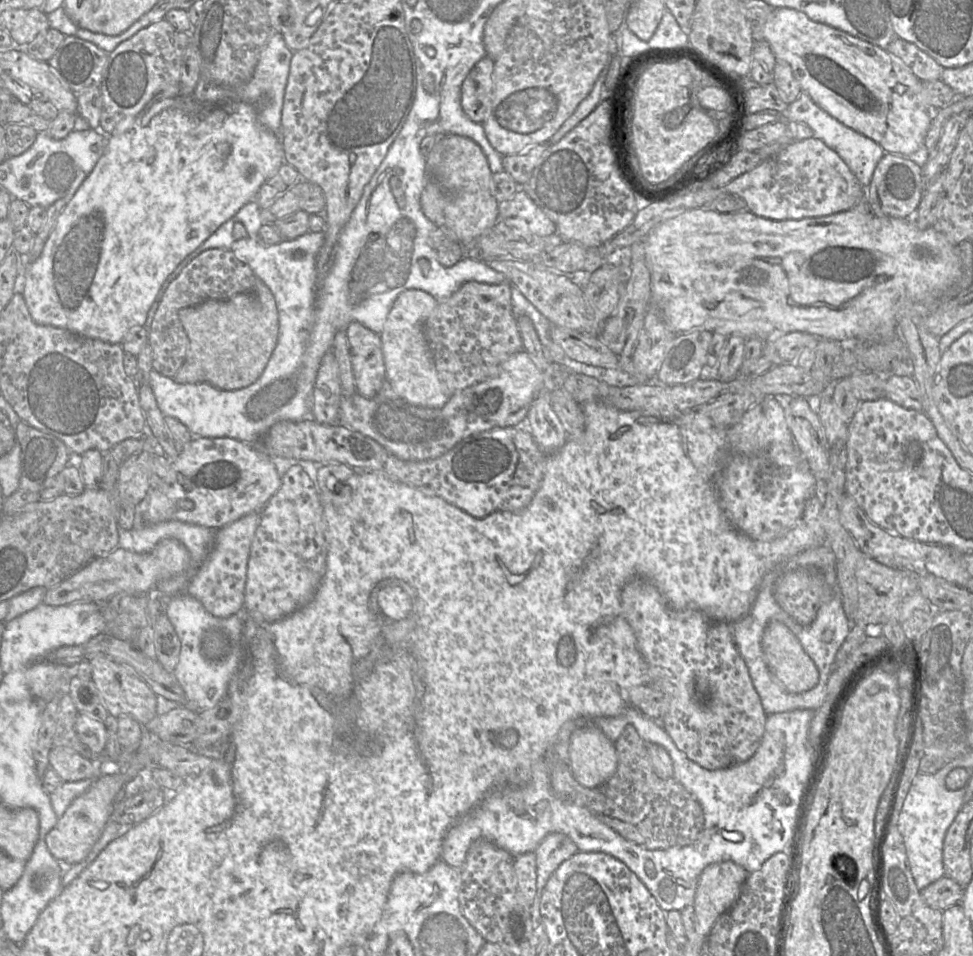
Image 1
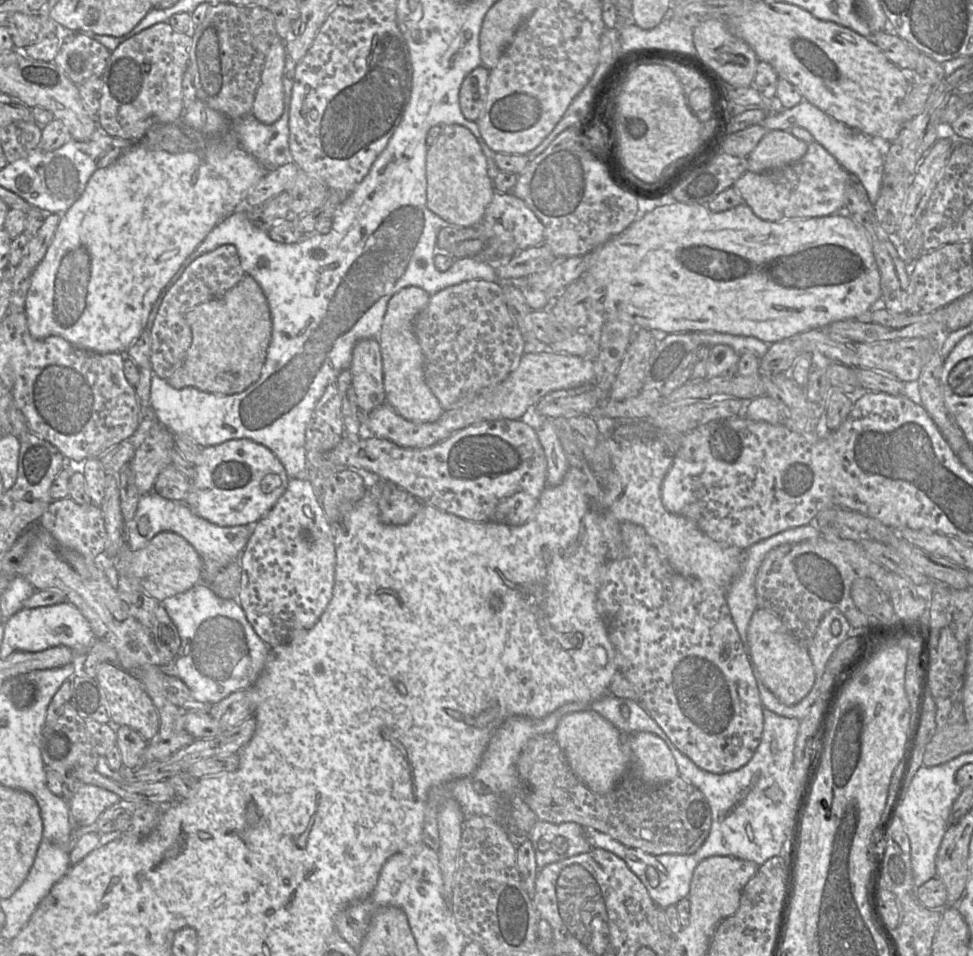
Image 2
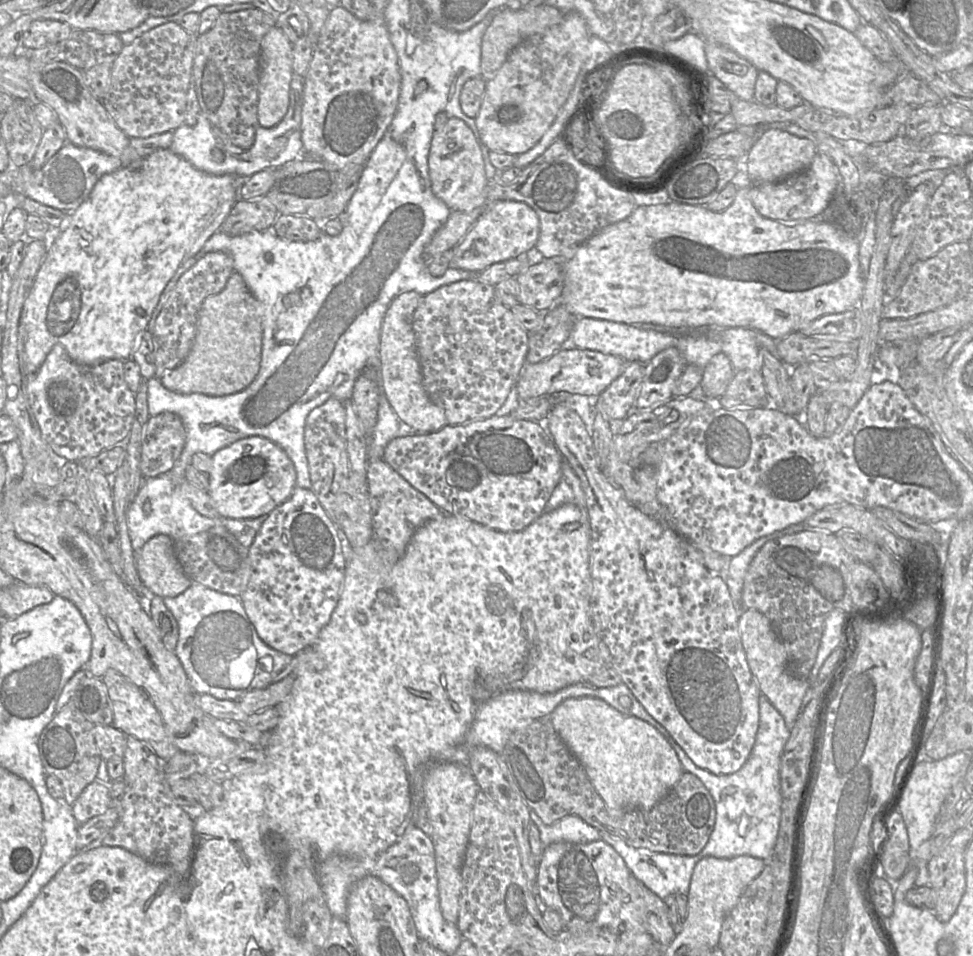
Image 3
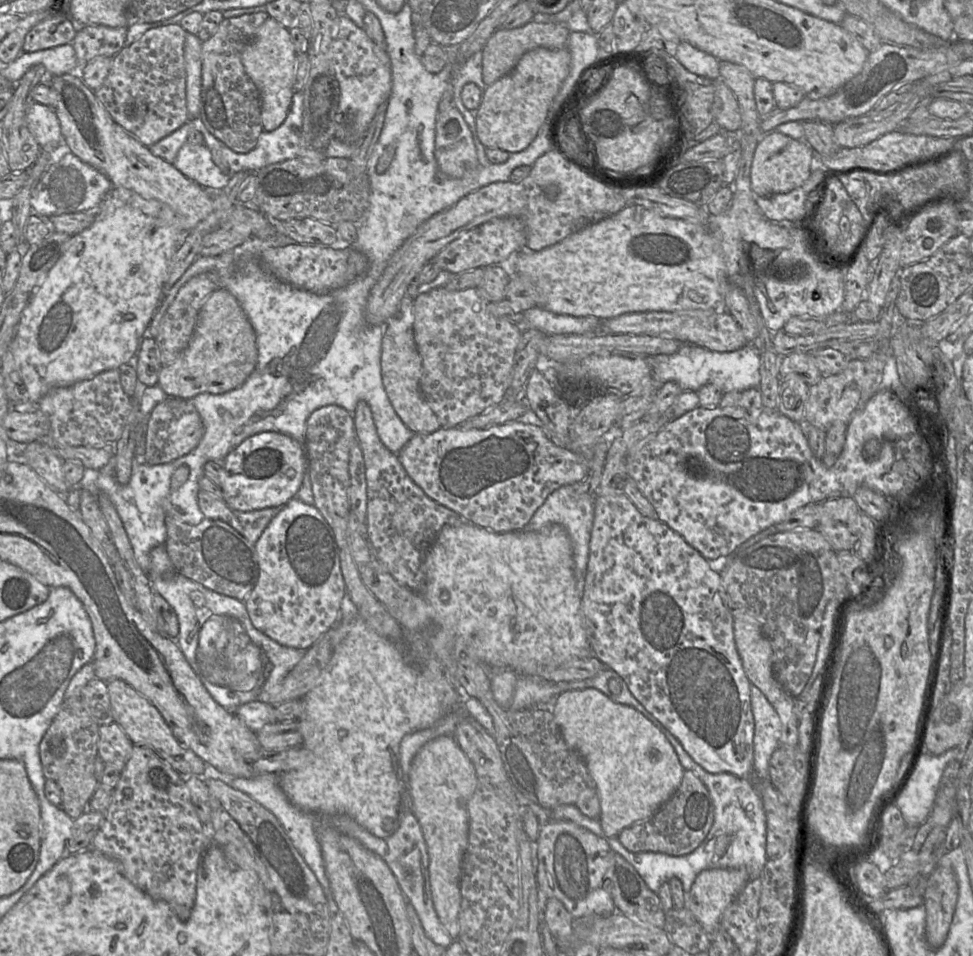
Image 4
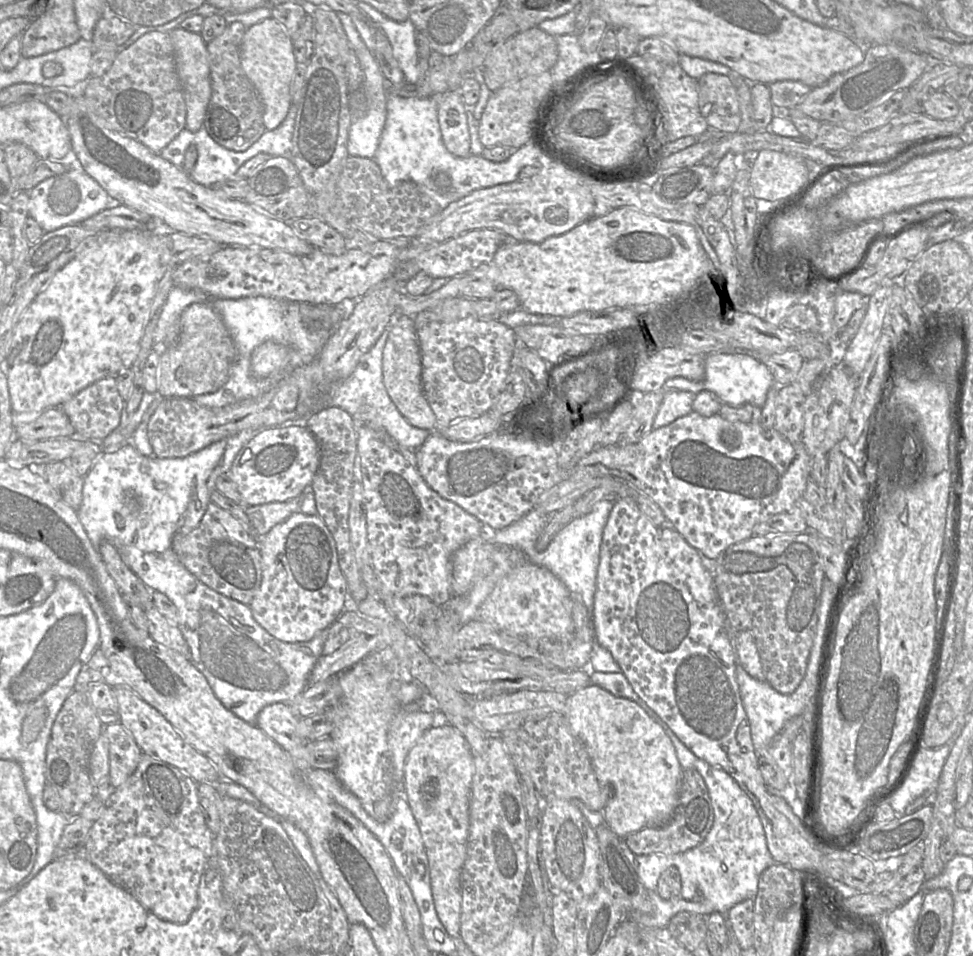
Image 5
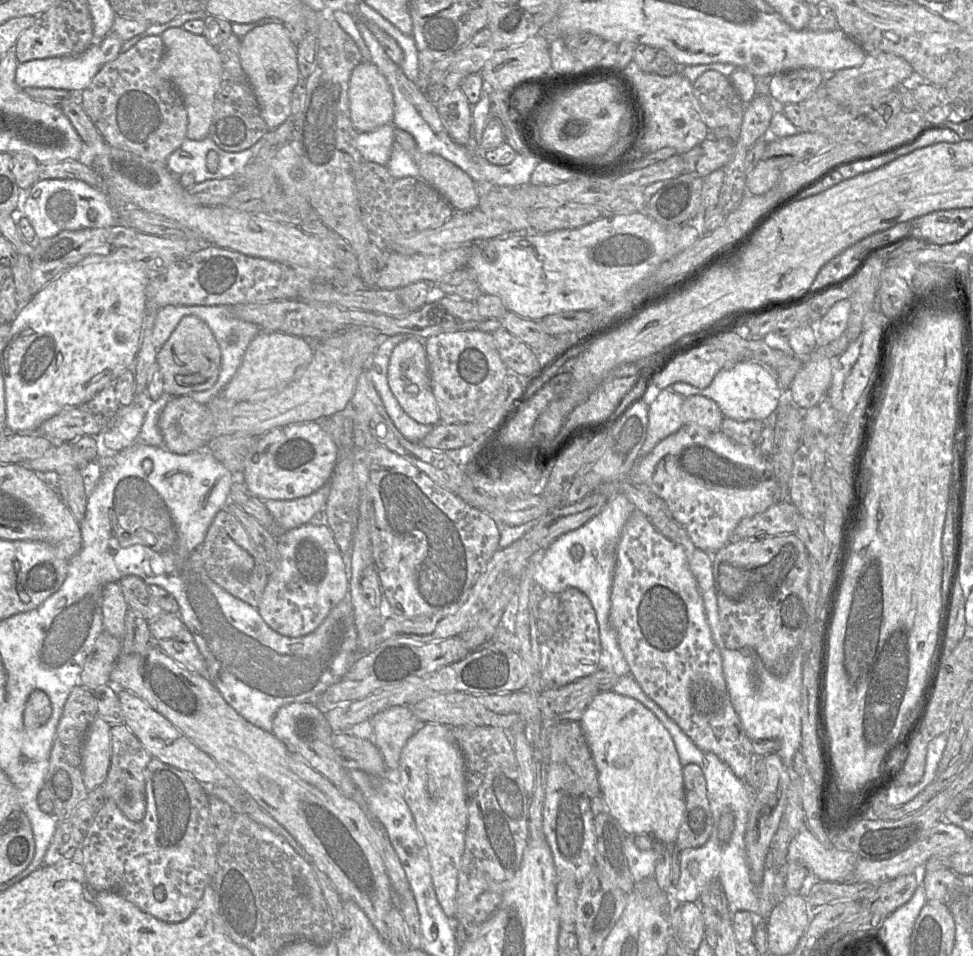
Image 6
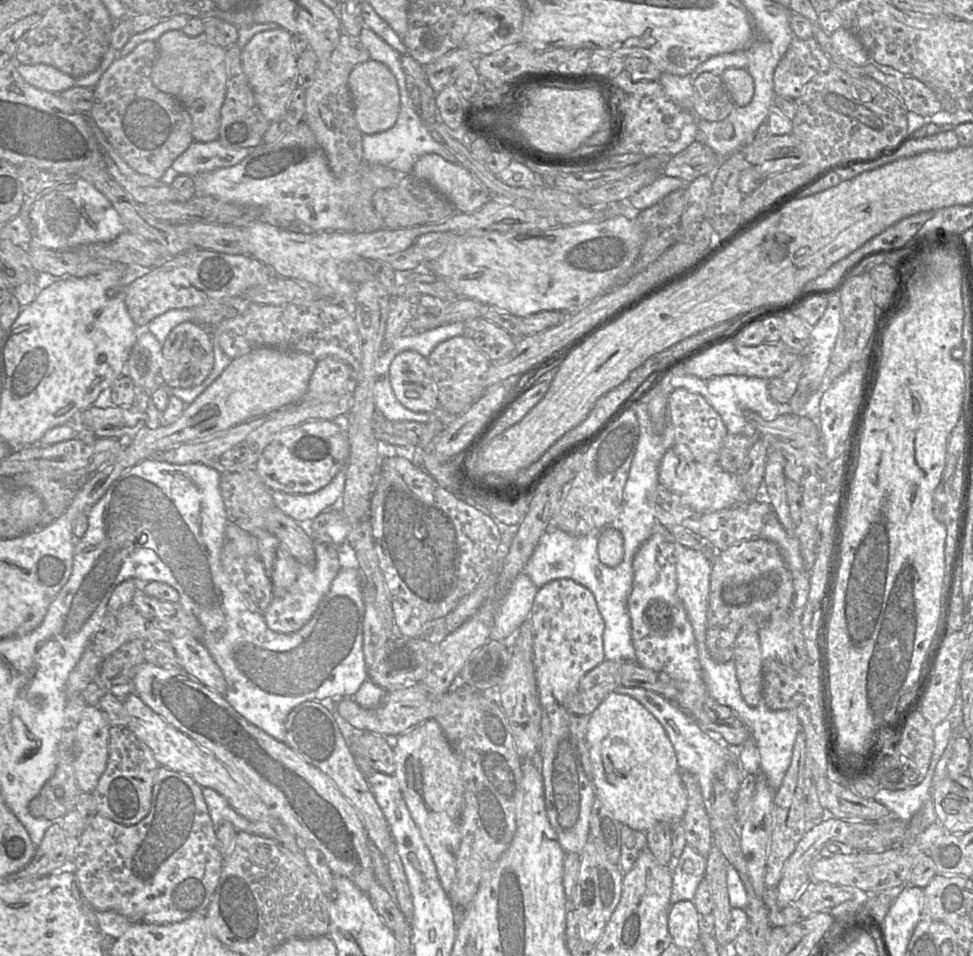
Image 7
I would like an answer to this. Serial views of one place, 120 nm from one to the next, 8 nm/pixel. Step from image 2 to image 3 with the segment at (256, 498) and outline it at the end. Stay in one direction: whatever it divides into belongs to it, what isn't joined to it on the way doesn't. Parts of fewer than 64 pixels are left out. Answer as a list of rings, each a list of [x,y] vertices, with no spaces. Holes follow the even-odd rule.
[[[260,436],[240,439],[217,451],[208,476],[209,490],[219,515],[229,519],[267,516],[283,503],[296,486],[296,470],[287,453],[276,443]]]

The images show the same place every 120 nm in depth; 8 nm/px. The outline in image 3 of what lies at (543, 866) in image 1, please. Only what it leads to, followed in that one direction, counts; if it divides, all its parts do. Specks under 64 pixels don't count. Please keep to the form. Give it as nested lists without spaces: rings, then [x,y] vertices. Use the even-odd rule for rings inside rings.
[[[529,809],[529,816],[530,821],[539,830],[542,851],[545,847],[557,842],[588,844],[596,840],[602,840],[599,830],[576,815],[565,816],[551,825],[543,823],[536,812],[531,809]]]

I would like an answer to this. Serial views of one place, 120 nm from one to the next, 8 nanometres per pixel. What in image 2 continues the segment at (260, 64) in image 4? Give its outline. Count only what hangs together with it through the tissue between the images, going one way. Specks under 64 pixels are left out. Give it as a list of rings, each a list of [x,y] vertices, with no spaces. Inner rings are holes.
[[[276,37],[269,49],[253,102],[252,114],[264,123],[272,124],[284,109],[283,71],[287,55],[285,42]]]

